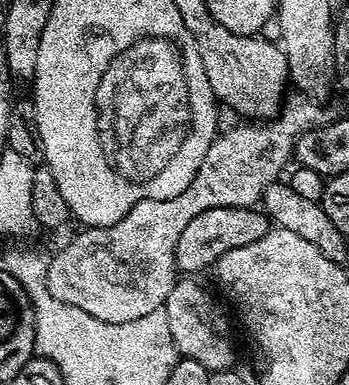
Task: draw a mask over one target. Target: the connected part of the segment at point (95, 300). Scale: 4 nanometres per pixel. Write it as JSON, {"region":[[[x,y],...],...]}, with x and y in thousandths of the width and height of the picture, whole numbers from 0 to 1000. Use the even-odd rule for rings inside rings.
{"region":[[[877,249],[845,252],[822,252],[805,286],[774,314],[716,312],[693,322],[705,327],[673,322],[633,340],[585,403],[585,426],[562,436],[550,478],[539,478],[516,509],[493,509],[481,519],[401,519],[367,551],[367,561],[332,571],[332,582],[226,595],[226,608],[166,662],[140,673],[138,758],[160,779],[183,779],[183,790],[206,790],[206,800],[229,800],[229,810],[252,810],[252,821],[275,821],[278,831],[298,831],[309,842],[367,842],[367,831],[395,831],[438,805],[464,805],[481,779],[481,758],[493,758],[504,730],[499,657],[516,603],[527,603],[527,592],[539,592],[542,577],[559,561],[573,561],[573,551],[596,551],[596,540],[725,538],[748,527],[756,488],[799,470],[834,429],[828,421],[837,421],[854,356],[920,309],[911,304],[923,286],[908,262]]]}

